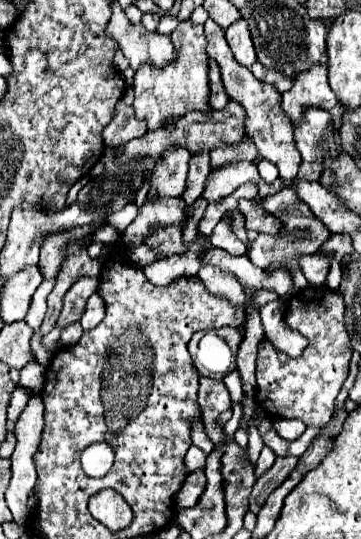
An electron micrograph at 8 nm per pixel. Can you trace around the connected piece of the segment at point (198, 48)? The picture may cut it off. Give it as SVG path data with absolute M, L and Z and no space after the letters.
M189 21L179 23L179 27L171 33L171 41L177 51L177 59L171 61L163 69L155 69L147 63L143 63L133 81L135 89L135 115L147 123L147 131L161 129L169 119L183 117L191 111L203 111L213 113L209 105L209 75L207 75L207 39L203 35L203 25L191 25Z

